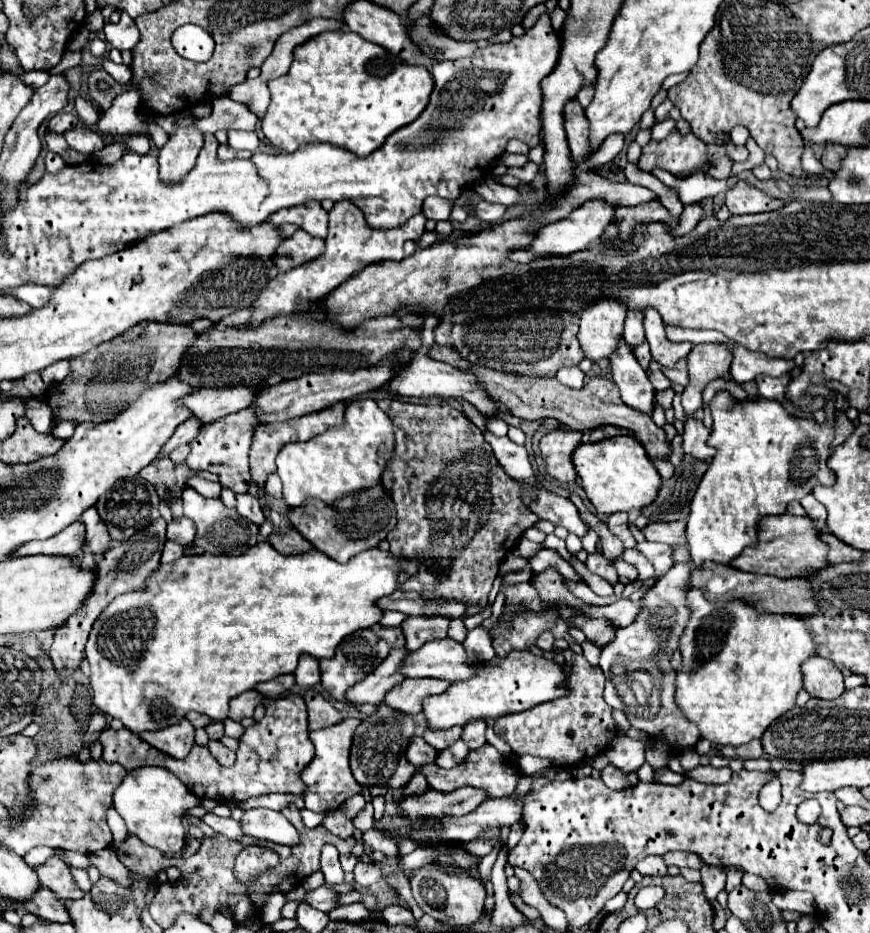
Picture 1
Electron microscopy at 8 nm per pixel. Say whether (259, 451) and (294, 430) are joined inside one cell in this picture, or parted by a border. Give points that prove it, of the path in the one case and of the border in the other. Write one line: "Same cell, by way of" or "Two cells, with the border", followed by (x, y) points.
Same cell, by way of (274, 439)

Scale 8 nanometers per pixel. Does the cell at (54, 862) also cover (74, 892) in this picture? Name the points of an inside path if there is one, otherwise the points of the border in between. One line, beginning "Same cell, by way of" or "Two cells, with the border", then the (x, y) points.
Same cell, by way of (65, 878)

